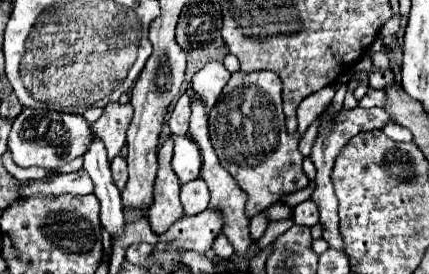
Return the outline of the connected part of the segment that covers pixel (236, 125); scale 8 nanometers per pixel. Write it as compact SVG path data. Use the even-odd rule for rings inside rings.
M271 71L233 73L215 107L211 109L209 133L221 165L247 193L247 217L255 217L277 203L283 195L309 185L309 179L301 167L303 155L297 149L299 133L287 135L279 75Z

